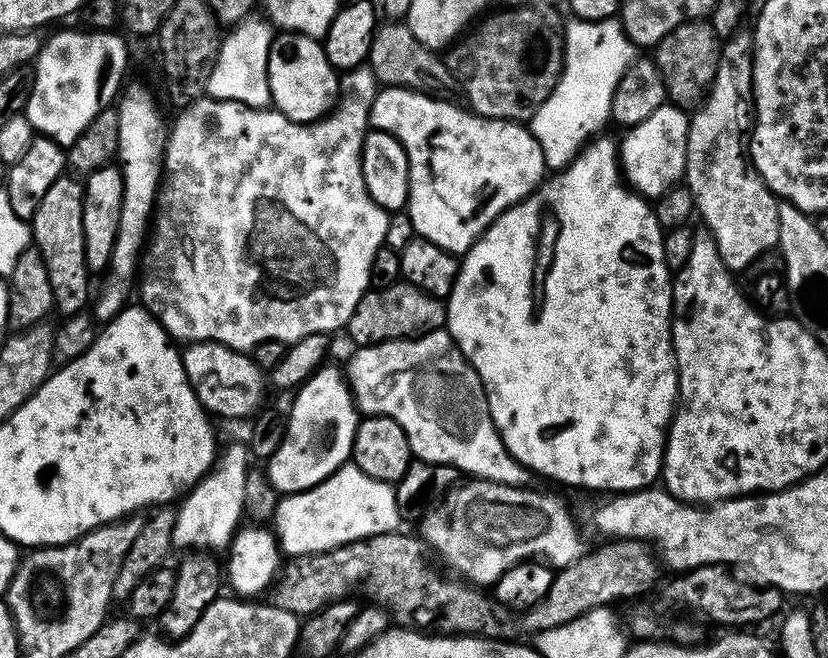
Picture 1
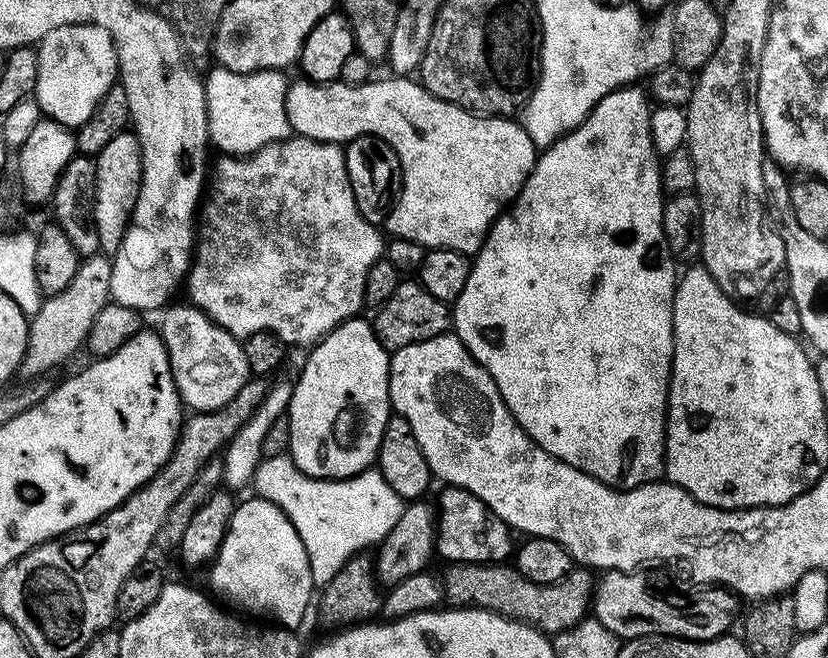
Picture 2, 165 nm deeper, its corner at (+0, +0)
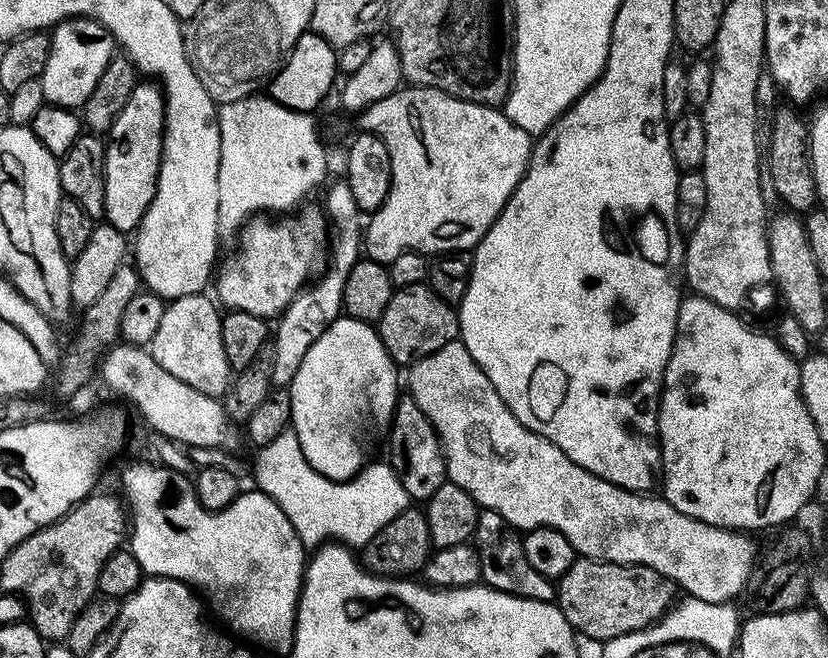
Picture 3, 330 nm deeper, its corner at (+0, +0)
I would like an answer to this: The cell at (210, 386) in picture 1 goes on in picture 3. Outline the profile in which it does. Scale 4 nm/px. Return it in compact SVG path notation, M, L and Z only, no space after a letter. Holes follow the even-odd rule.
M197 294L171 301L164 309L162 326L154 333L150 351L166 374L174 374L178 382L186 382L186 386L194 386L202 394L220 398L230 385L230 369L222 350L221 309L206 297Z

